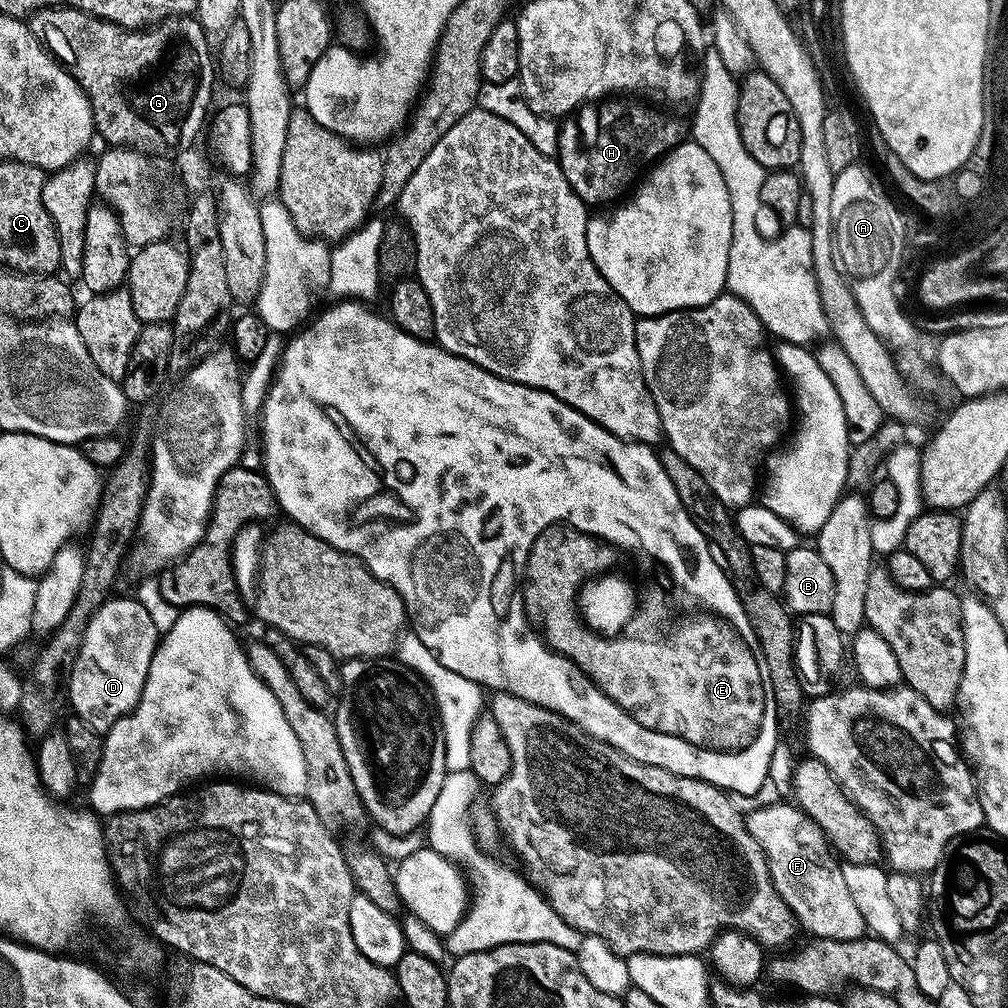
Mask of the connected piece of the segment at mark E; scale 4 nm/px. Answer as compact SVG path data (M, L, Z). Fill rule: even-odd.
M556 528L556 532L552 532L548 540L544 540L544 548L532 548L532 564L528 564L528 612L532 612L532 616L536 616L540 624L544 624L548 640L552 640L552 644L556 644L560 652L568 652L572 660L580 660L580 666L588 668L588 672L592 672L592 678L600 680L600 684L604 684L604 688L608 688L608 692L612 692L612 696L616 696L616 700L620 700L624 708L632 708L632 712L636 712L636 716L640 716L644 724L652 724L652 728L664 728L664 734L680 732L680 738L688 736L688 740L696 740L696 744L720 744L720 748L738 748L741 751L751 749L756 744L752 732L756 732L756 724L760 724L764 692L760 692L760 672L756 672L756 664L752 664L752 652L748 652L748 648L740 644L740 636L736 636L736 632L732 632L732 628L728 628L727 624L720 624L711 614L689 615L684 618L684 628L676 628L676 632L672 632L668 640L620 640L616 636L601 635L597 640L592 640L592 632L584 632L584 628L580 628L582 620L576 620L576 612L572 612L572 592L576 592L576 580L580 580L584 572L600 568L600 552L608 552L608 548L600 548L600 543L592 543L591 539L580 536L580 532L564 532L564 536L560 536L560 528Z

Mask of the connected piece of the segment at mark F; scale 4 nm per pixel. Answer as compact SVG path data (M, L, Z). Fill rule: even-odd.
M792 802L768 804L747 813L746 827L762 846L774 886L803 931L834 940L858 940L865 935L862 913L846 888L842 867L828 857L830 848L823 833L805 812Z

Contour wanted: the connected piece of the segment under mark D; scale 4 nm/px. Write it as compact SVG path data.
M136 598L107 599L86 626L84 641L75 655L73 670L69 676L67 703L70 708L72 704L71 711L74 715L88 724L93 731L103 734L114 726L114 722L118 722L118 718L122 718L127 712L132 712L146 686L150 662L156 653L157 643L158 633L154 621Z

